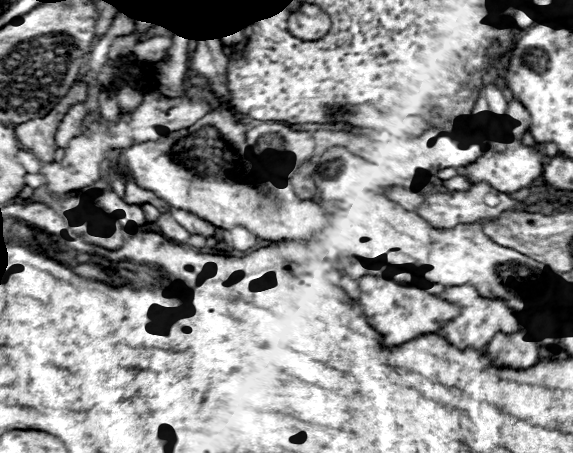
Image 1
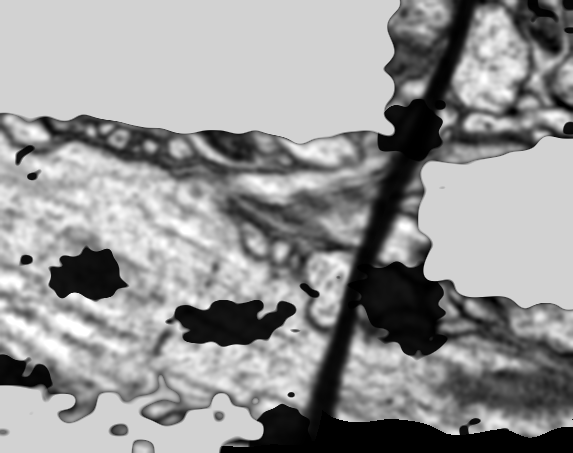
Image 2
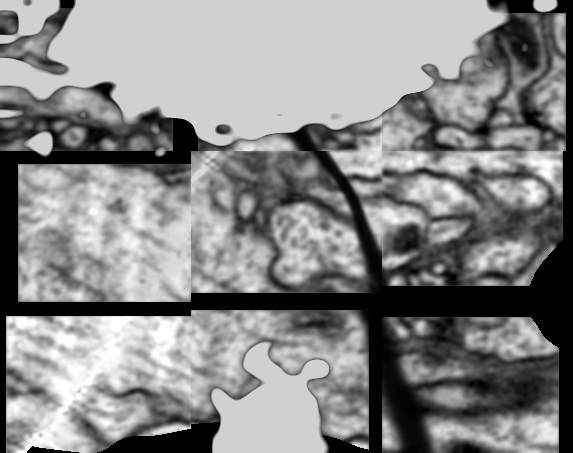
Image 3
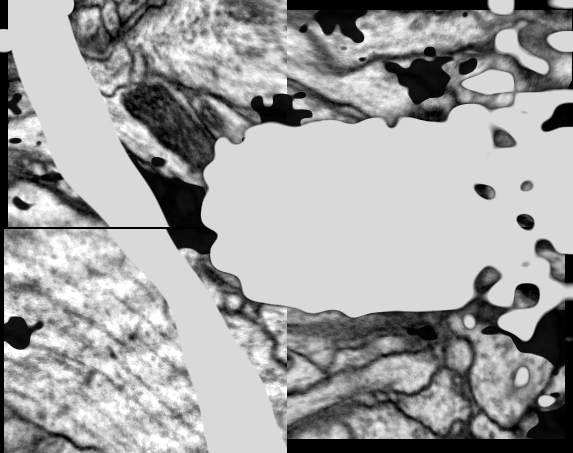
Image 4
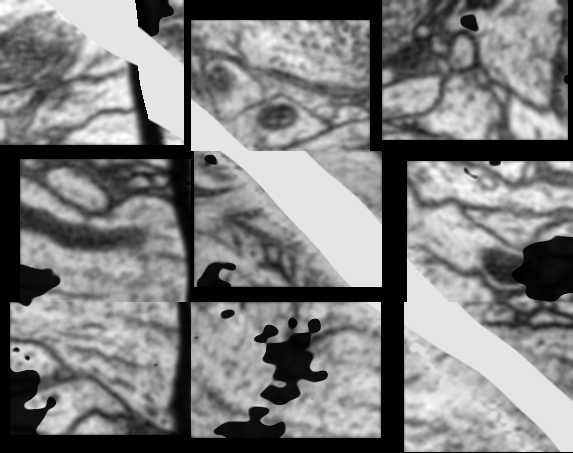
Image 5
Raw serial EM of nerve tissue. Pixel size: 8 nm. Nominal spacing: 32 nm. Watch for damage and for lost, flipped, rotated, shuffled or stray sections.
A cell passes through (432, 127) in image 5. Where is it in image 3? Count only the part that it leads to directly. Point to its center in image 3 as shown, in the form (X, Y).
(394, 136)

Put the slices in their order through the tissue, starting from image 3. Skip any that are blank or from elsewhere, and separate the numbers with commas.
3, 2, 4, 5, 1

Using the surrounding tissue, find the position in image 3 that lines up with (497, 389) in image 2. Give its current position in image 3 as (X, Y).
(430, 399)

